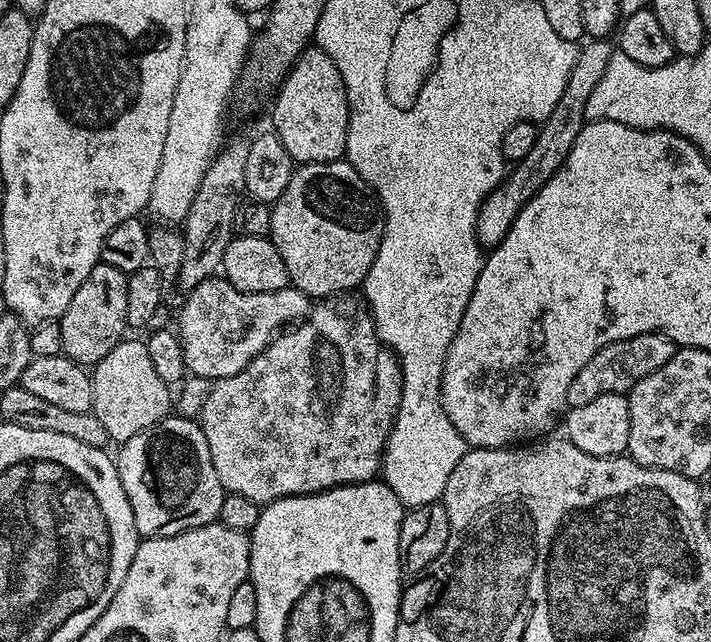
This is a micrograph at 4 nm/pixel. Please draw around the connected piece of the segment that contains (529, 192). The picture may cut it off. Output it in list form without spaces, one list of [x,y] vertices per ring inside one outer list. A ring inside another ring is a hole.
[[[592,38],[577,51],[568,85],[566,90],[562,90],[562,98],[558,98],[554,110],[550,110],[545,120],[539,121],[534,147],[527,152],[526,158],[515,161],[513,168],[516,169],[513,172],[511,169],[497,188],[481,202],[476,219],[476,237],[481,249],[491,250],[500,245],[502,238],[506,238],[514,218],[518,218],[522,206],[526,206],[526,202],[530,202],[536,191],[559,170],[562,162],[566,162],[566,154],[570,154],[574,138],[578,138],[578,134],[584,129],[584,111],[588,108],[588,99],[591,98],[592,91],[595,93],[598,85],[604,81],[608,60],[614,51],[613,45],[610,46],[608,43],[604,38]]]

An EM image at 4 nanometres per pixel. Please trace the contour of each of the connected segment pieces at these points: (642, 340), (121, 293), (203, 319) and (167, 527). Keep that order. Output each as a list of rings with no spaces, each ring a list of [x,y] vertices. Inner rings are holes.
[[[657,332],[638,334],[634,338],[602,346],[598,354],[594,354],[594,358],[590,358],[590,362],[586,362],[578,374],[574,374],[574,382],[570,382],[566,390],[567,407],[586,406],[586,402],[598,398],[598,394],[627,394],[635,384],[642,382],[642,378],[646,378],[646,374],[654,374],[654,370],[666,366],[676,350],[677,345],[670,338]]]
[[[98,263],[86,274],[86,282],[78,286],[74,298],[70,298],[70,306],[59,318],[62,330],[62,352],[76,364],[94,366],[114,346],[125,339],[128,319],[126,318],[126,282],[128,277],[122,270],[114,270],[114,266]]]
[[[216,274],[183,299],[178,335],[188,372],[213,382],[241,372],[281,330],[305,319],[310,312],[310,297],[302,290],[289,286],[269,292],[243,292]]]
[[[169,414],[162,422],[134,434],[134,438],[119,445],[120,453],[115,453],[118,478],[126,498],[130,498],[130,510],[134,510],[134,526],[141,537],[173,536],[198,526],[213,523],[222,510],[226,495],[218,470],[210,458],[210,446],[206,446],[206,434],[200,429],[195,419],[188,419],[179,414]]]

